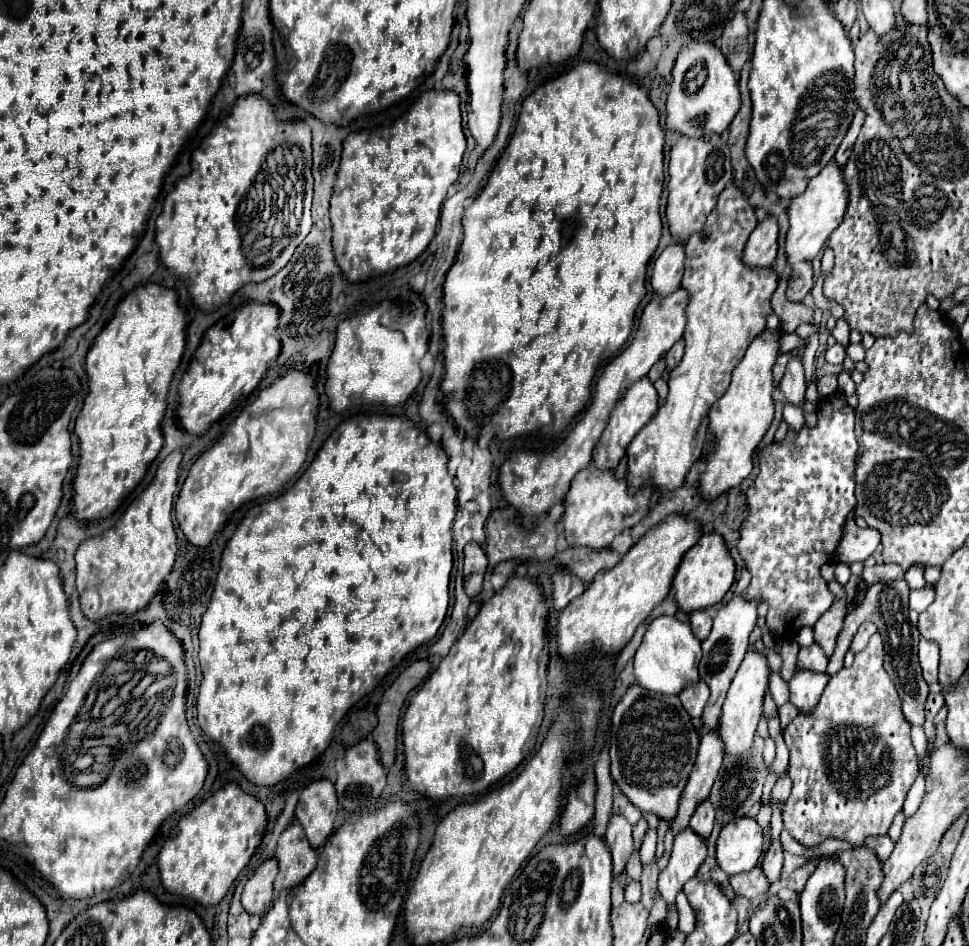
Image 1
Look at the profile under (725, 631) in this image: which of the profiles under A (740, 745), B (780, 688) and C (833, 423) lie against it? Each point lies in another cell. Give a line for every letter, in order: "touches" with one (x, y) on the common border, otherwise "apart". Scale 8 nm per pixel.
A: touches (729, 685)
B: apart
C: touches (751, 599)

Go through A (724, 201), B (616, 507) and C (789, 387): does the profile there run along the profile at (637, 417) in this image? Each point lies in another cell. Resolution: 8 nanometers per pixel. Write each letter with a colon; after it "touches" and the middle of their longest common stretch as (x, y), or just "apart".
A: touches (640, 429)
B: touches (601, 468)
C: apart

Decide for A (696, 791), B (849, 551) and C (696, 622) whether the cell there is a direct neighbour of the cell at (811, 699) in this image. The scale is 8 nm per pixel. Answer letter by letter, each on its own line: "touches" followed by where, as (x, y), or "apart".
A: apart
B: apart
C: apart

